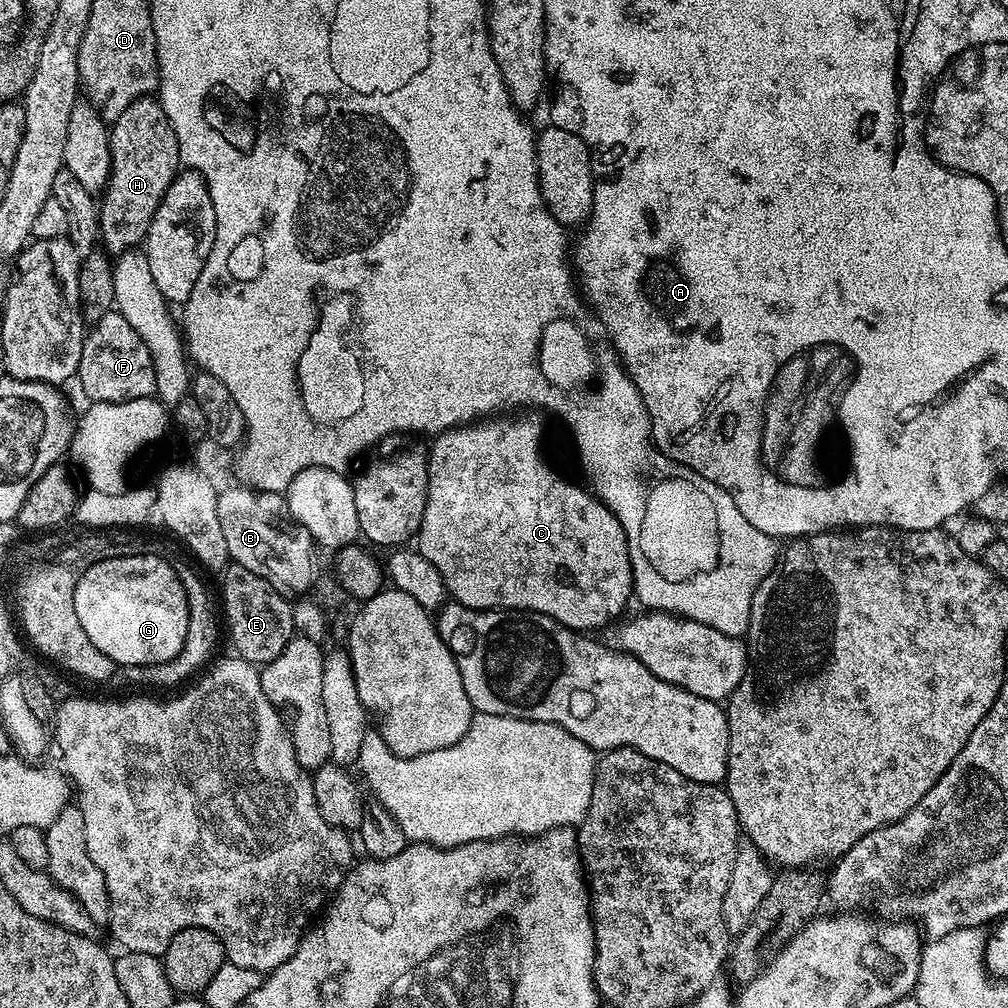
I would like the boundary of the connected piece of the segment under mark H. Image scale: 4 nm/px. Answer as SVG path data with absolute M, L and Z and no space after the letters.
M144 96L140 100L130 102L130 106L126 106L126 110L122 110L122 114L118 114L118 118L111 121L108 142L112 166L108 181L98 200L100 218L98 240L105 253L119 254L143 245L154 210L158 210L166 190L172 184L173 178L181 171L182 165L176 131L170 126L159 99L152 96Z

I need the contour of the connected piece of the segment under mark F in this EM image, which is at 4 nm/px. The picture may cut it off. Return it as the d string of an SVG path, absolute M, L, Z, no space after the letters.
M113 310L107 312L87 329L78 381L89 396L89 401L102 403L122 403L130 399L155 397L154 361L146 343L138 336L122 314Z

